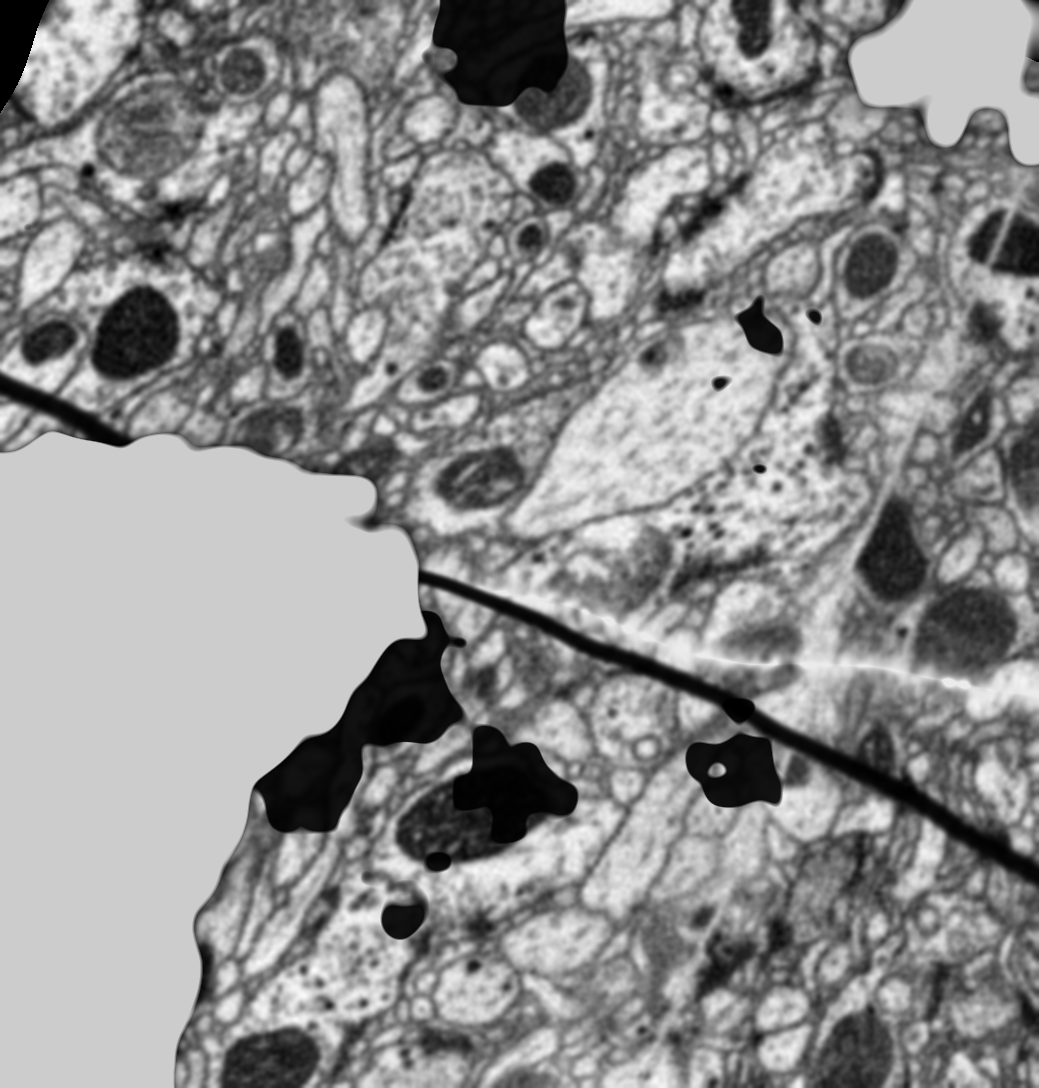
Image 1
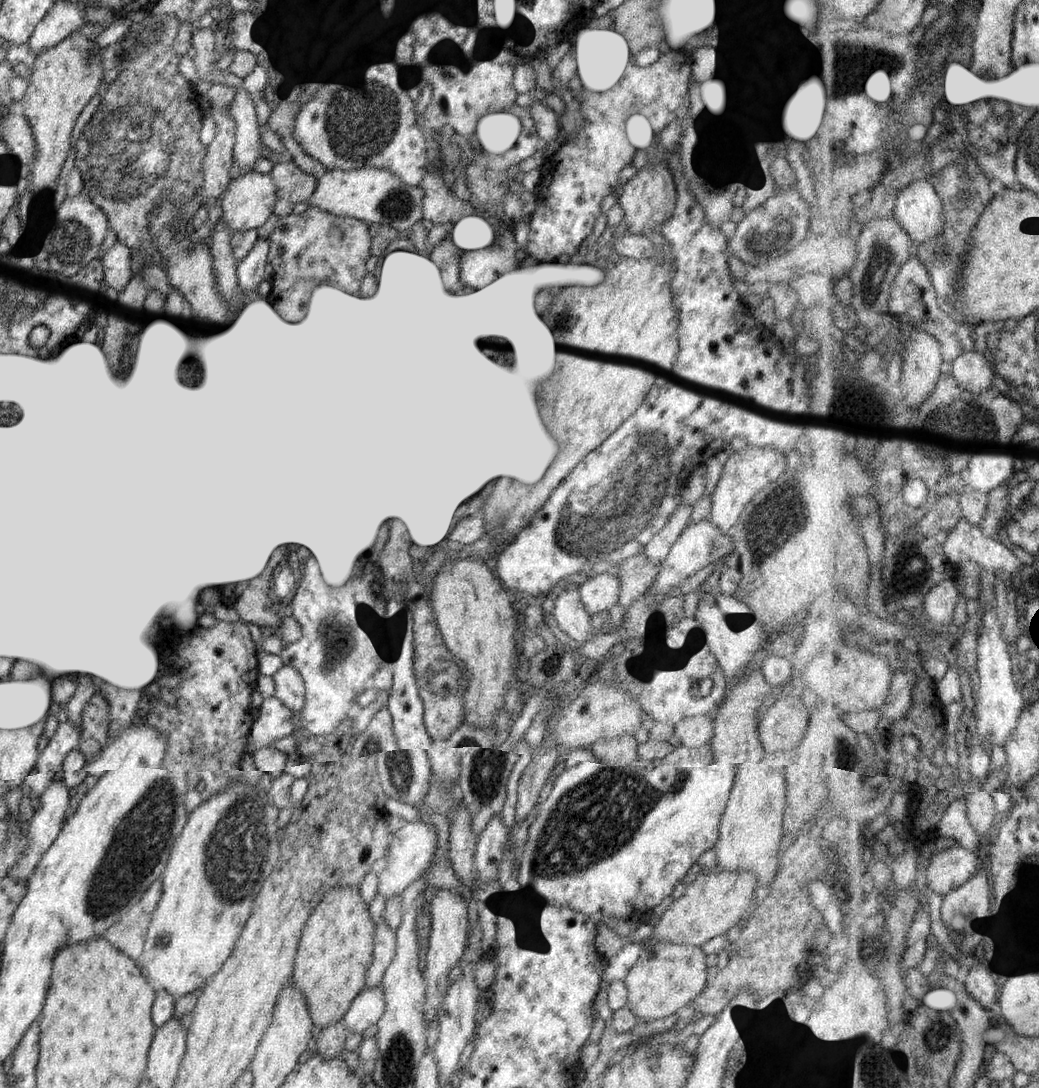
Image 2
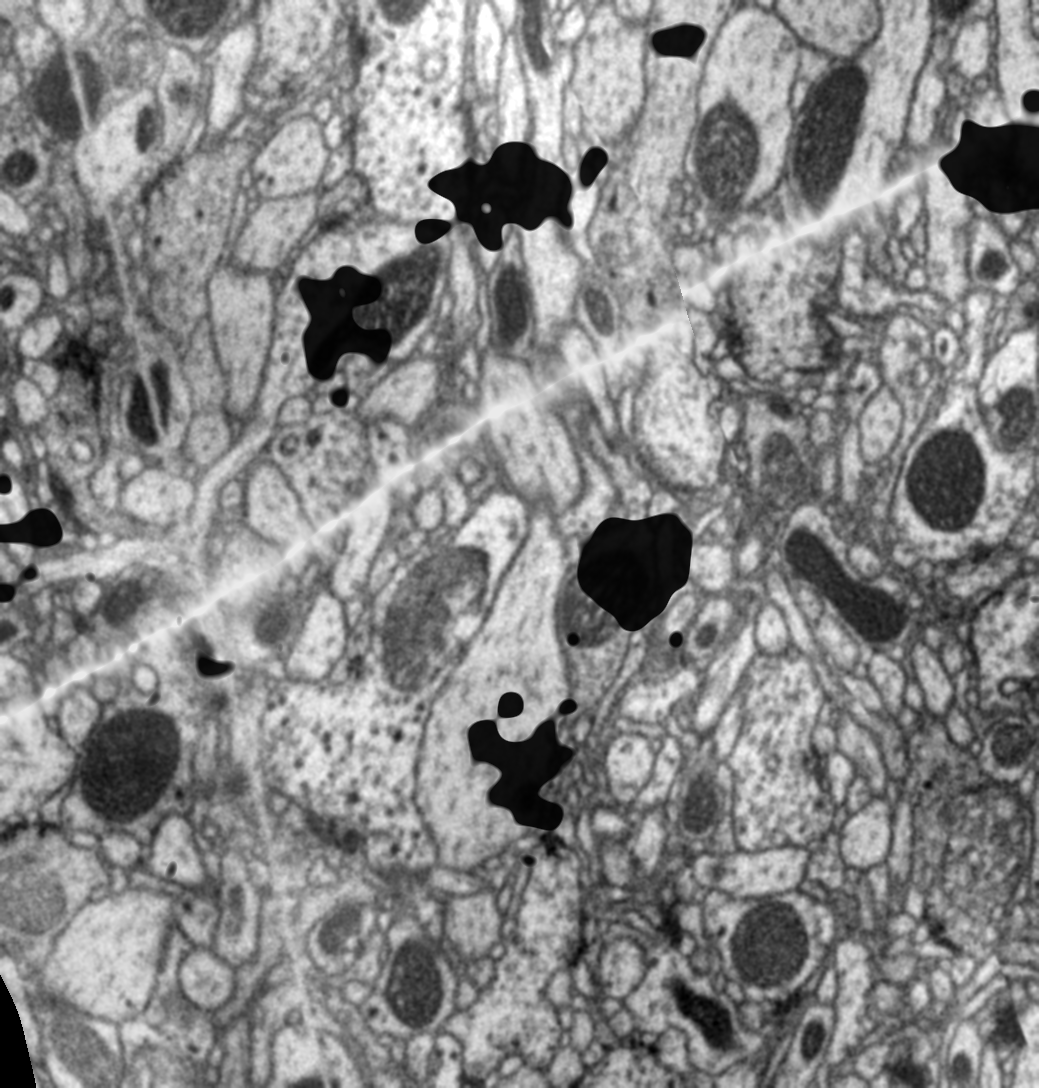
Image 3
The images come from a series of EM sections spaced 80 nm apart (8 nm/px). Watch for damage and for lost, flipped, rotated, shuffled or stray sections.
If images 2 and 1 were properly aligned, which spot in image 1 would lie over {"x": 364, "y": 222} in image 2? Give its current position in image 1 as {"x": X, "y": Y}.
{"x": 516, "y": 186}

